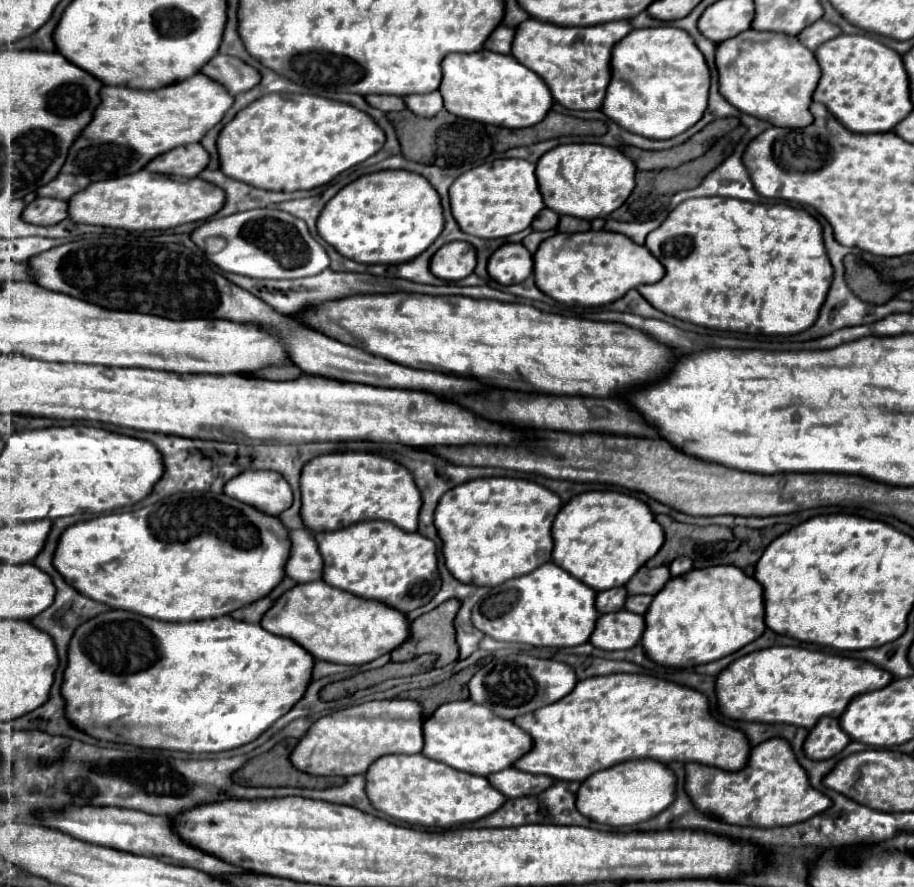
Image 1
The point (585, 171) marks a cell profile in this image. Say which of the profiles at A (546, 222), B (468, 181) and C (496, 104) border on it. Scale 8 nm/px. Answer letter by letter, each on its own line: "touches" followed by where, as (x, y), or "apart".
A: touches (553, 210)
B: touches (538, 186)
C: apart

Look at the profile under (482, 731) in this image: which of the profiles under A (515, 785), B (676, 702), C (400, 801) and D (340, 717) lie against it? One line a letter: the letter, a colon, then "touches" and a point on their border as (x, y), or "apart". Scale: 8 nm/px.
A: touches (500, 770)
B: touches (529, 736)
C: touches (452, 766)
D: touches (423, 735)

